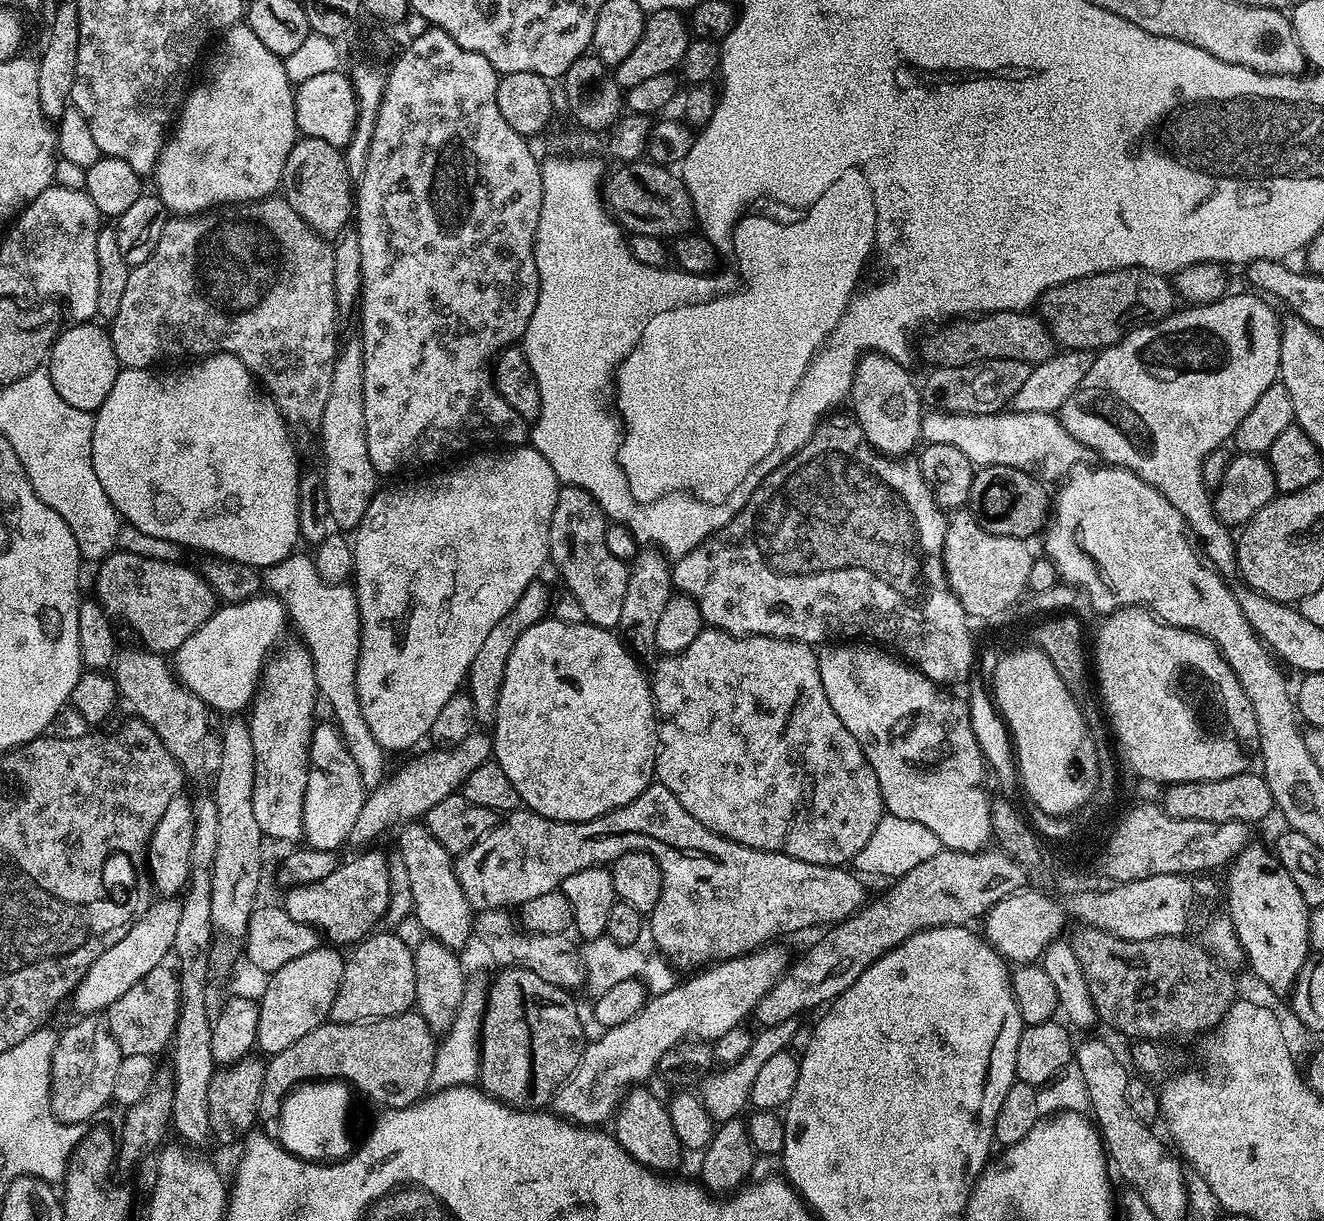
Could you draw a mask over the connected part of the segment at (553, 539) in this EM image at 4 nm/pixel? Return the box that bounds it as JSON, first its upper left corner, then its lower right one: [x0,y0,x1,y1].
[548,486,629,629]

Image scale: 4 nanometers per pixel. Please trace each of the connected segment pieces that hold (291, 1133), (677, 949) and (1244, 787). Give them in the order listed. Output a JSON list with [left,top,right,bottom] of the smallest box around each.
[[276,1079,354,1162],[454,782,869,966],[1162,771,1274,826]]

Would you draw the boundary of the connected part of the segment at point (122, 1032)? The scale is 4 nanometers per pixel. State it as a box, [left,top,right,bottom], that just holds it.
[106,966,180,1058]

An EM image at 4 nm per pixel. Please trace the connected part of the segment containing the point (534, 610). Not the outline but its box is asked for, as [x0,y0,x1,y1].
[466,578,554,725]

